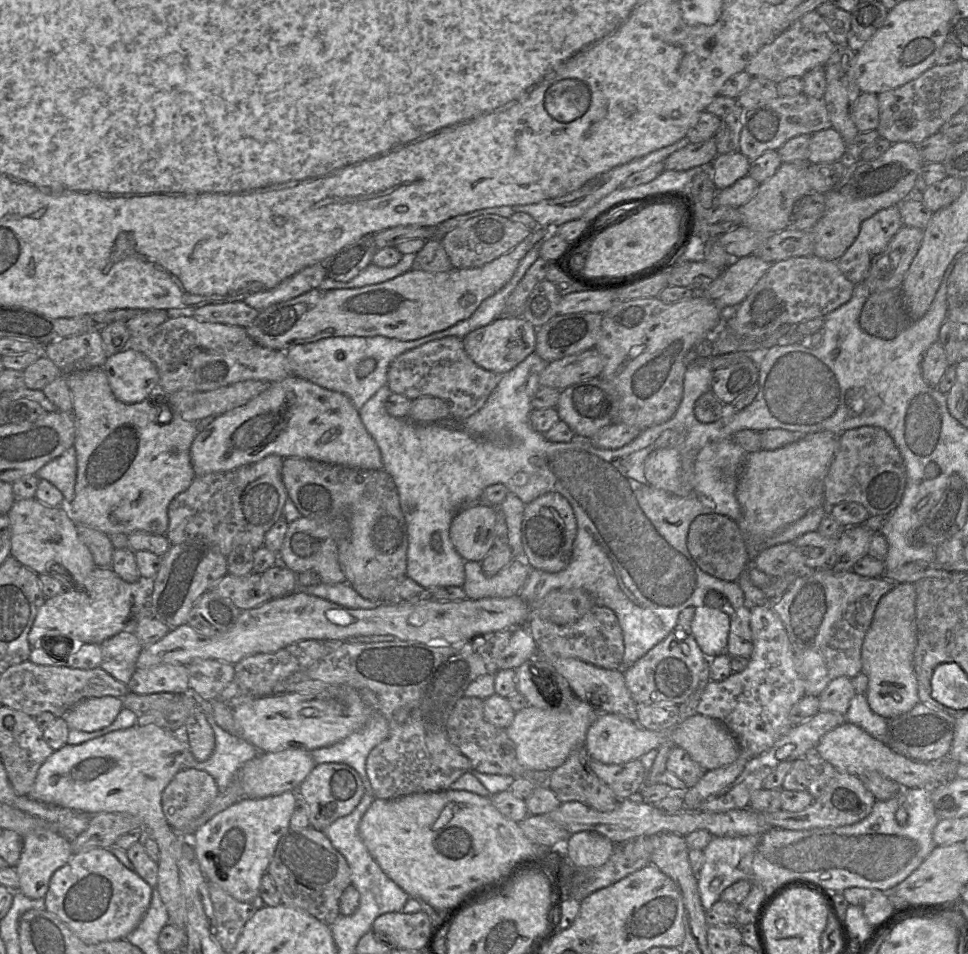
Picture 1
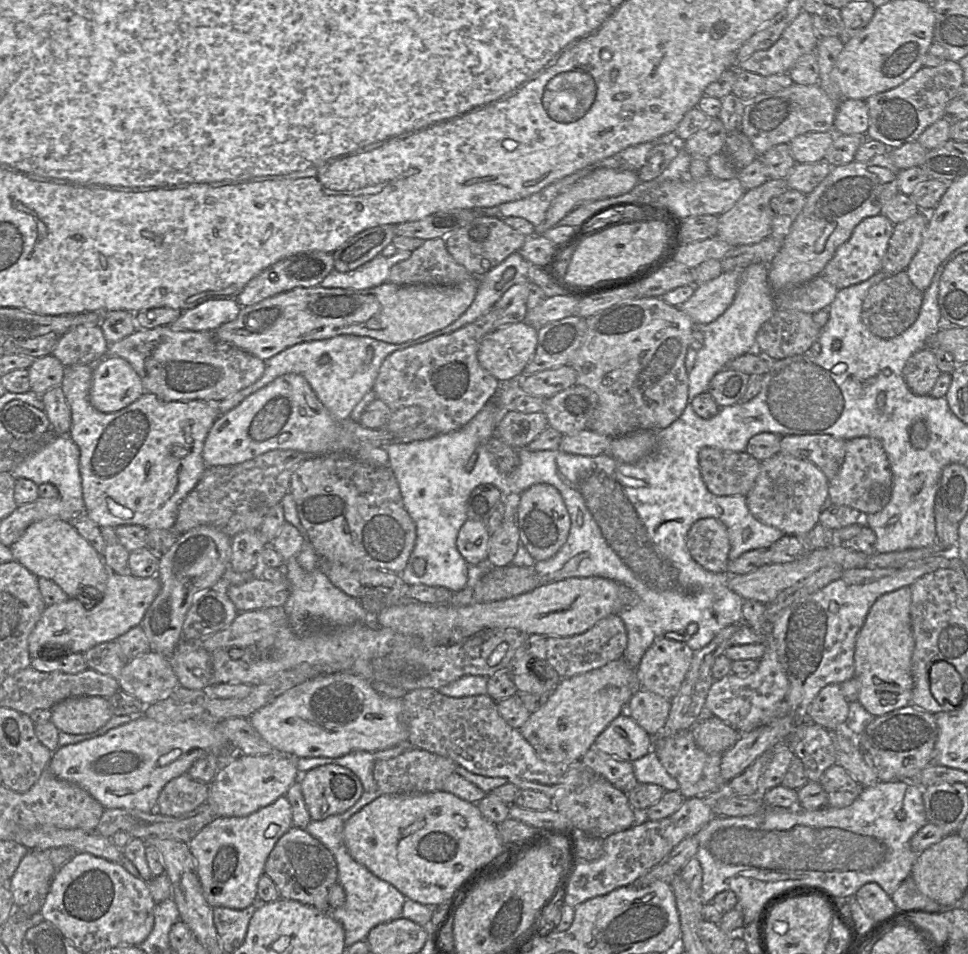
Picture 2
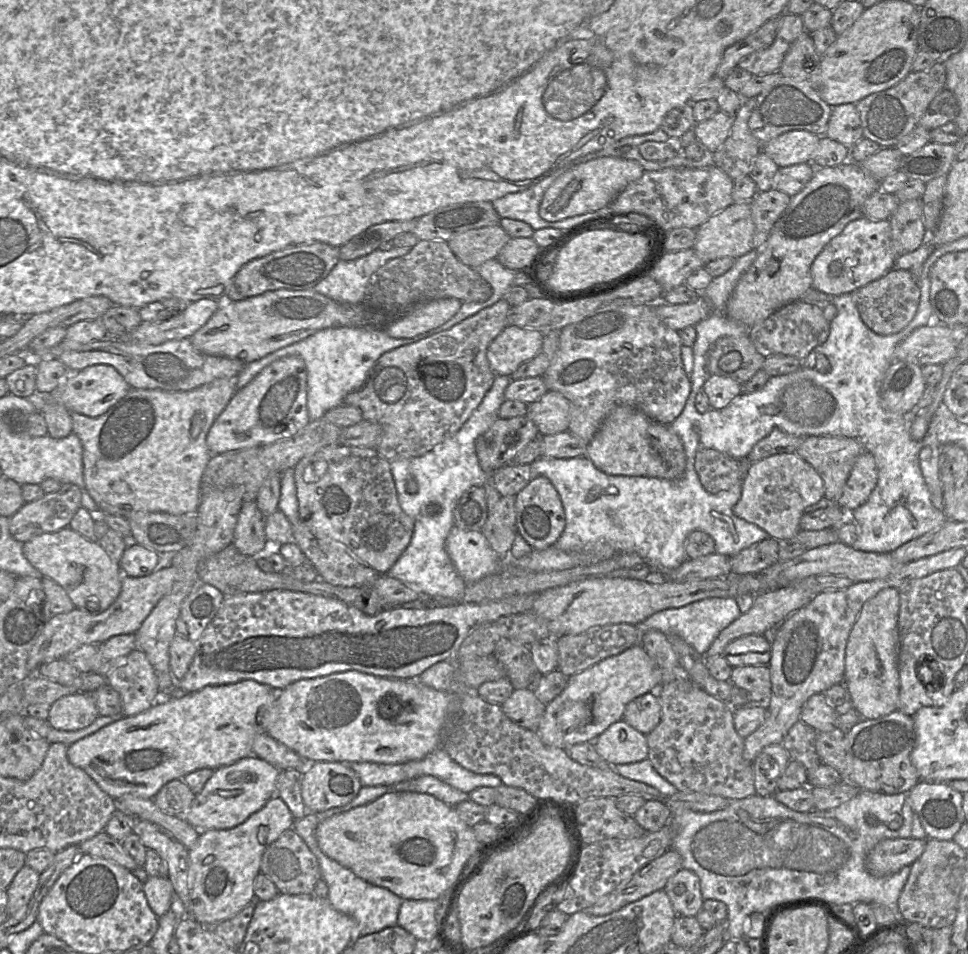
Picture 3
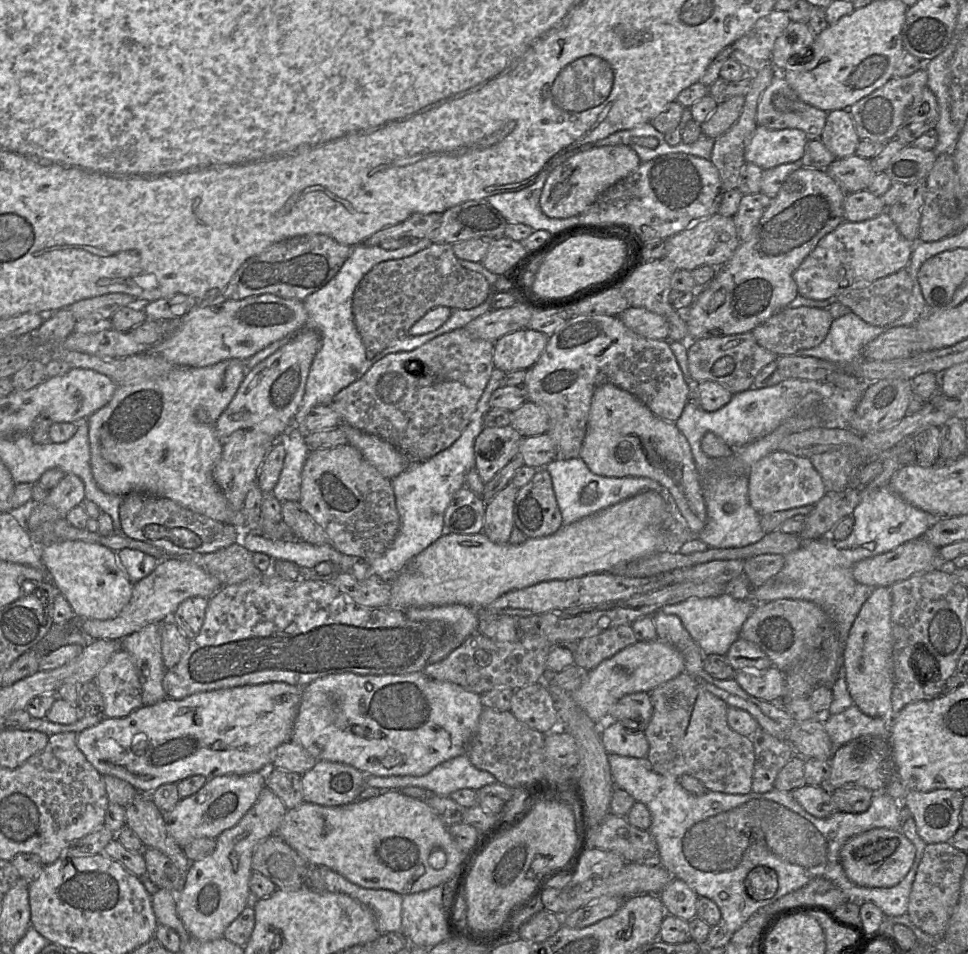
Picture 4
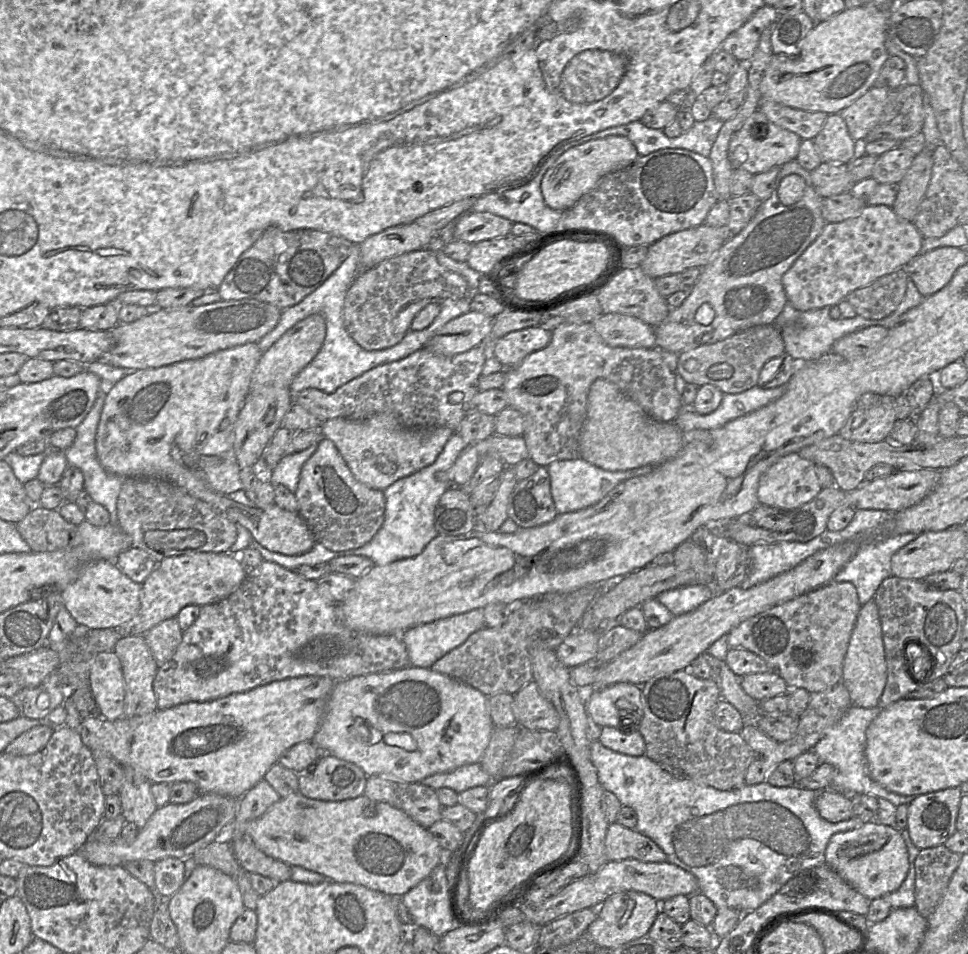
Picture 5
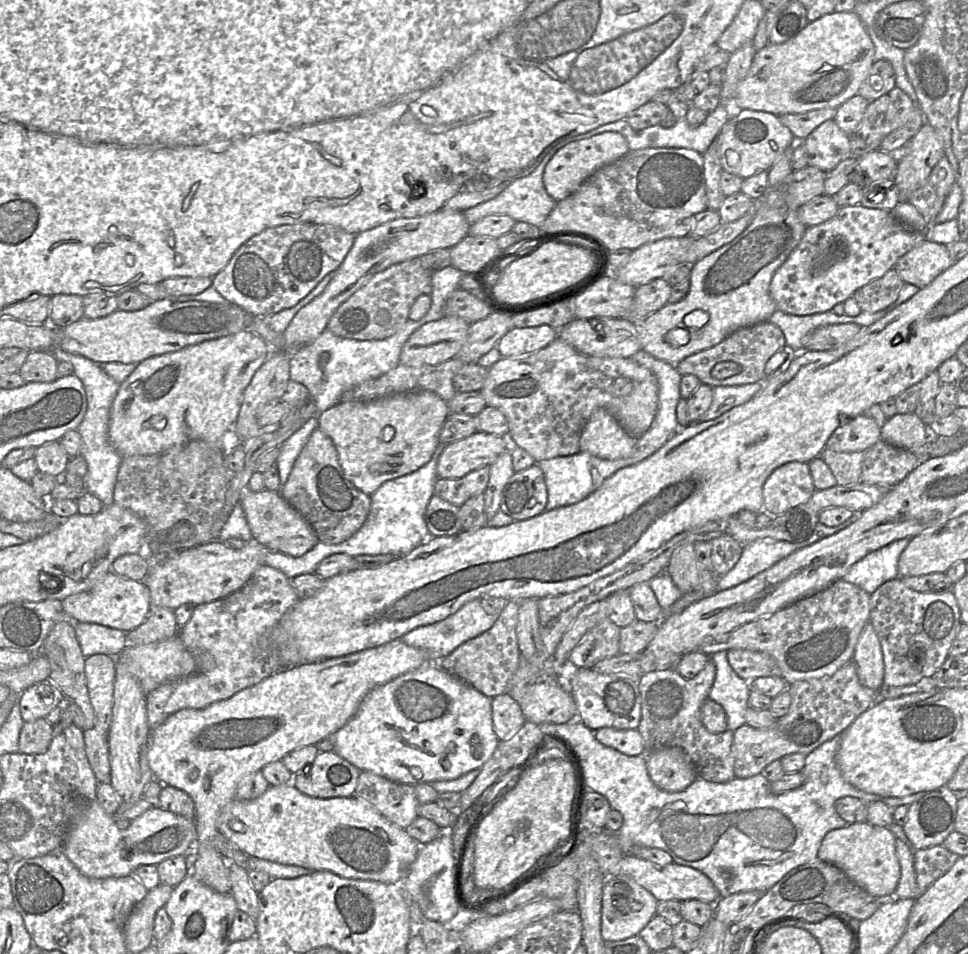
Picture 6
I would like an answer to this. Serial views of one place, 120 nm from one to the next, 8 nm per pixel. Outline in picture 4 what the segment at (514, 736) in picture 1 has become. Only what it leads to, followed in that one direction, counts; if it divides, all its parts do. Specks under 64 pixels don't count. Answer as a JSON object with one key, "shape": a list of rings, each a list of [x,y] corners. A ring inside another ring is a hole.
{"shape":[[[659,639],[637,641],[589,670],[581,686],[572,692],[572,697],[595,723],[603,725],[610,719],[610,710],[621,697],[637,692],[650,693],[682,672],[684,660],[675,648]]]}

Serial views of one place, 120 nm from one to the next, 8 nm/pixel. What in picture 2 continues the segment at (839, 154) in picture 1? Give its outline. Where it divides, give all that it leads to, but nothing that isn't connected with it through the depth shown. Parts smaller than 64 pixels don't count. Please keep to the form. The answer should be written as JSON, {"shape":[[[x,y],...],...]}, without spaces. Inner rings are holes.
{"shape":[[[808,132],[798,135],[788,144],[796,163],[815,163],[824,160],[827,149],[833,142],[835,133]]]}

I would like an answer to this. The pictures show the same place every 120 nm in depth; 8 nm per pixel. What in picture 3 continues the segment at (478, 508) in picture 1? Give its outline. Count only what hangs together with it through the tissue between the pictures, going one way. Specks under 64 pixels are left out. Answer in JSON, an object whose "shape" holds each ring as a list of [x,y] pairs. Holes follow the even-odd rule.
{"shape":[[[453,527],[446,539],[446,551],[466,584],[496,573],[506,564],[490,547],[482,531]]]}

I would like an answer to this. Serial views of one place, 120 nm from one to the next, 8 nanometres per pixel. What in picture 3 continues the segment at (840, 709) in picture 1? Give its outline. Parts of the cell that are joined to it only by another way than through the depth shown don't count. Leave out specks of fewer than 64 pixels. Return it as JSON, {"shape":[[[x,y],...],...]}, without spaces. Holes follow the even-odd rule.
{"shape":[[[824,693],[812,695],[804,704],[800,721],[811,726],[817,732],[831,731],[836,728],[838,714]]]}

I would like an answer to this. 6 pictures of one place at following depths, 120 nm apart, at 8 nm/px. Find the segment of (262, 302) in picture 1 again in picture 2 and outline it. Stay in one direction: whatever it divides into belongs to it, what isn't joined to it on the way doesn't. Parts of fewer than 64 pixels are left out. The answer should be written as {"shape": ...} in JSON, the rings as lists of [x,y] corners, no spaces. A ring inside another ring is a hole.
{"shape":[[[308,251],[287,256],[271,264],[254,276],[243,289],[233,297],[239,305],[256,304],[266,298],[295,288],[316,287],[334,269],[333,254],[323,251]]]}

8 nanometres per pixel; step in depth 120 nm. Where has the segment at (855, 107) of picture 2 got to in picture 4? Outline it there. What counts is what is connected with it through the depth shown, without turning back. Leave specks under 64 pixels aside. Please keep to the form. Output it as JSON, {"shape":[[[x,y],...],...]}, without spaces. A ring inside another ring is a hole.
{"shape":[[[848,109],[828,112],[820,140],[836,159],[855,154],[860,138]]]}

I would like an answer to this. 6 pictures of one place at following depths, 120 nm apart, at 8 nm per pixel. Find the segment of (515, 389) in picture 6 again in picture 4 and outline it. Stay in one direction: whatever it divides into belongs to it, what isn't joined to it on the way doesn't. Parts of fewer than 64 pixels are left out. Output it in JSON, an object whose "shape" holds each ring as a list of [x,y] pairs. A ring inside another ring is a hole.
{"shape":[[[586,314],[569,319],[549,336],[547,345],[536,363],[527,369],[524,387],[527,401],[541,406],[548,414],[547,435],[557,447],[557,459],[578,457],[586,434],[591,400],[599,385],[612,383],[633,394],[657,417],[673,422],[680,417],[688,402],[690,388],[683,377],[669,340],[643,337],[628,327],[619,315]]]}

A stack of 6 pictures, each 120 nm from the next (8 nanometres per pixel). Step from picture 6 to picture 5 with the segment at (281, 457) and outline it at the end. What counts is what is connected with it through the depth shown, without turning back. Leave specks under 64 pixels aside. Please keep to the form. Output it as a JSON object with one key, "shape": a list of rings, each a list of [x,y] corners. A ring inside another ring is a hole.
{"shape":[[[318,443],[299,452],[283,456],[265,477],[273,486],[282,484],[294,494],[297,489],[302,467],[315,452],[317,445]]]}

